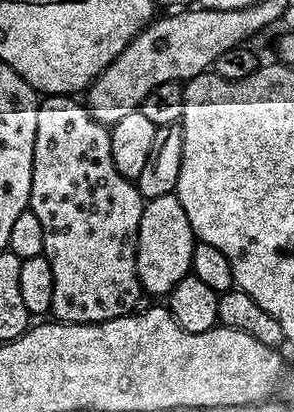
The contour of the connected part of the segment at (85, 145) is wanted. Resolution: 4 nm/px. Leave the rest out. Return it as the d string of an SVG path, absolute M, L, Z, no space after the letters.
M48 95L41 100L38 107L38 135L34 139L34 171L30 187L29 206L38 215L38 223L42 223L44 232L43 257L50 263L50 271L54 271L54 303L51 316L57 321L67 321L69 325L97 325L110 319L129 316L137 308L142 298L138 267L136 266L136 244L138 243L138 227L142 219L146 198L136 190L135 180L123 177L114 167L114 159L110 155L109 126L98 123L92 118L92 110L87 104L76 102L72 95Z

